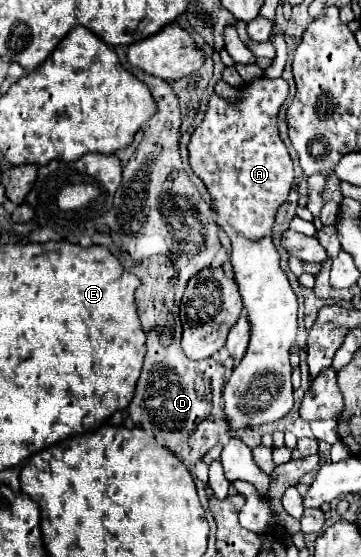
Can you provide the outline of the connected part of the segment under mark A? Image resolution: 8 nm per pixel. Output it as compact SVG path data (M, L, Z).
M260 77L250 85L242 87L242 101L238 105L228 105L224 99L212 95L210 105L206 111L206 119L194 129L188 151L190 151L190 167L192 171L204 181L208 187L214 209L218 213L216 223L232 241L232 269L234 279L238 283L244 307L248 311L248 319L252 325L250 345L238 367L234 367L230 381L222 391L224 399L224 413L226 423L232 431L264 425L276 421L292 409L292 383L290 383L290 347L294 345L296 331L298 331L298 301L296 293L288 283L286 273L280 269L280 257L276 247L272 245L272 223L274 213L286 201L292 183L294 183L294 169L292 159L278 135L278 109L288 95L288 83L280 79L266 79Z

